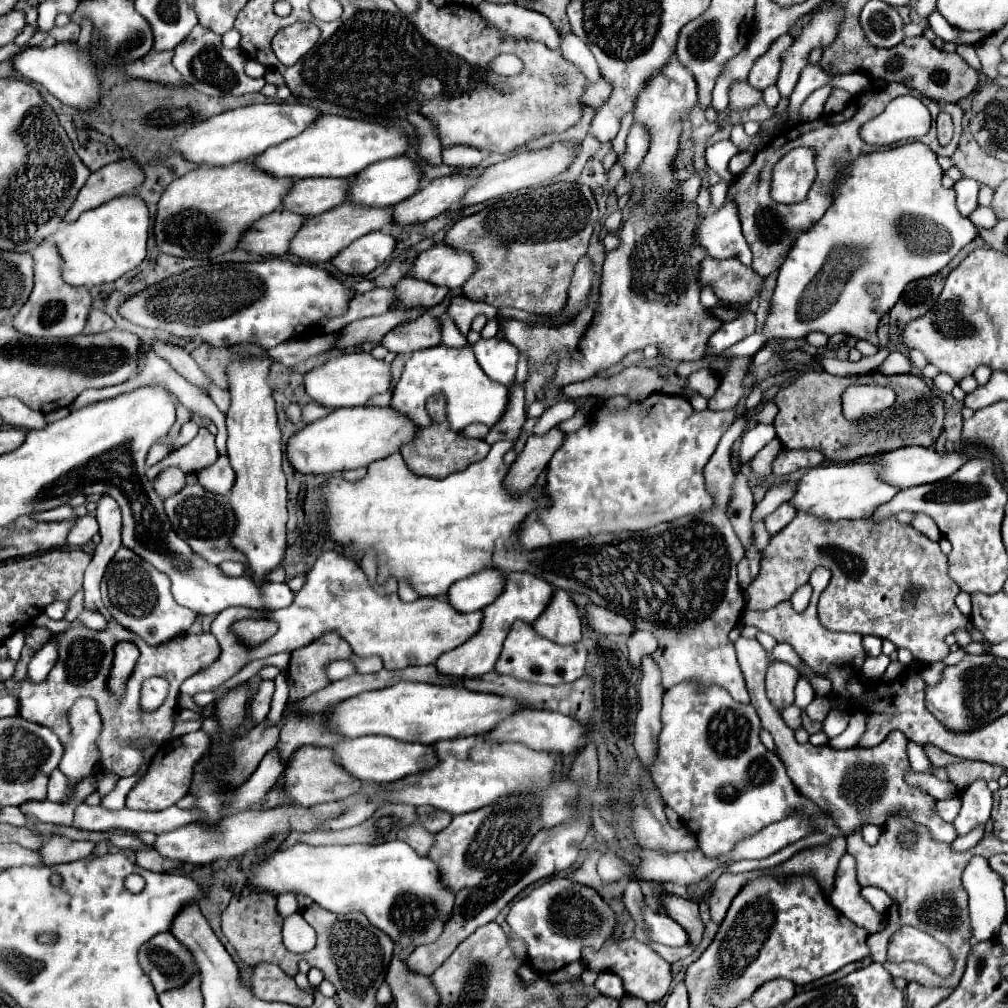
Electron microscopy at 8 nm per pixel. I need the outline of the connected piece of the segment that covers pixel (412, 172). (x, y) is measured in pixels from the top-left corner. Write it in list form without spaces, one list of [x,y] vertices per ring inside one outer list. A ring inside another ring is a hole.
[[[409,156],[375,162],[357,174],[357,178],[349,190],[349,202],[363,204],[363,206],[395,206],[421,190],[423,176],[425,176],[423,166]]]

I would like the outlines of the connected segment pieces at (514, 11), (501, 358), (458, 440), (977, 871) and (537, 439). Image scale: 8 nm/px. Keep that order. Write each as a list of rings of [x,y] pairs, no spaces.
[[[481,2],[477,12],[505,34],[515,38],[533,38],[547,44],[551,50],[559,50],[559,32],[553,28],[551,20],[541,12],[521,8],[519,4],[489,4]]]
[[[479,338],[479,342],[471,344],[471,348],[479,366],[491,380],[505,386],[515,380],[519,350],[511,342],[497,338]]]
[[[431,398],[427,404],[429,414],[433,416],[433,424],[427,428],[419,428],[417,436],[413,442],[405,444],[405,448],[401,448],[401,454],[409,466],[411,472],[419,474],[419,476],[433,476],[433,478],[445,478],[457,470],[465,470],[469,464],[479,462],[487,456],[489,452],[489,444],[485,444],[485,440],[477,440],[477,438],[463,438],[459,432],[453,432],[447,424],[447,420],[443,418],[445,414],[445,402],[441,398]]]
[[[973,856],[963,872],[963,888],[969,894],[973,940],[981,942],[995,938],[1005,922],[1003,880],[989,868],[983,856]]]
[[[557,426],[543,436],[531,434],[519,458],[511,464],[505,484],[511,490],[519,490],[519,492],[533,486],[537,482],[537,476],[547,468],[557,448],[561,448],[563,438],[565,438],[565,432],[561,432]]]

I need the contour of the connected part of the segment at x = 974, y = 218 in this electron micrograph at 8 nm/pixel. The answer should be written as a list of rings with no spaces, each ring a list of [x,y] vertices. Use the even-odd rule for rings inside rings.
[[[979,206],[979,208],[969,216],[969,220],[971,220],[973,224],[981,226],[981,228],[993,228],[993,226],[997,224],[997,218],[995,218],[993,210],[991,210],[991,208],[985,208],[985,206]]]

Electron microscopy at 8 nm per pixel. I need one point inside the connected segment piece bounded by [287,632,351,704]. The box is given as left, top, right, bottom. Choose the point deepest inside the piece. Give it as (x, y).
(306, 673)

